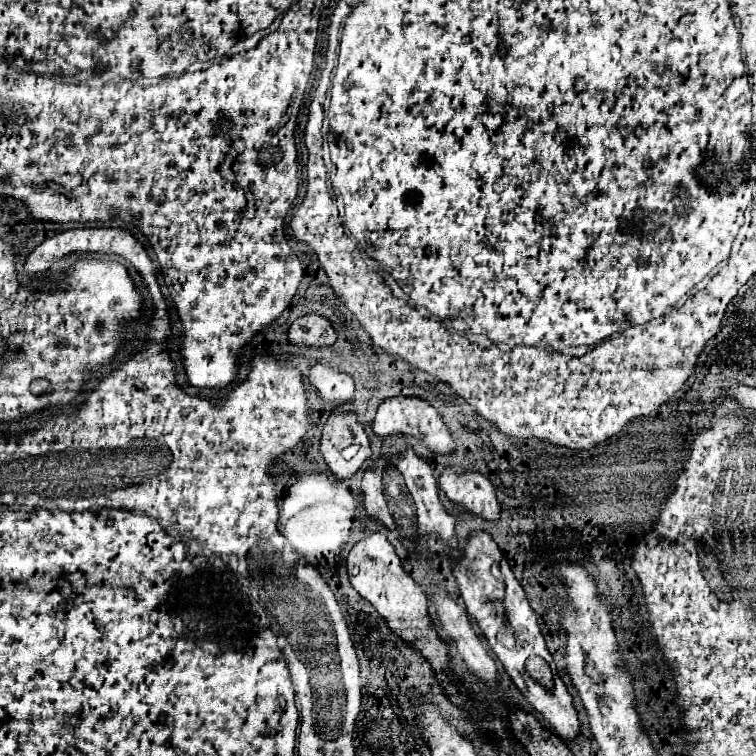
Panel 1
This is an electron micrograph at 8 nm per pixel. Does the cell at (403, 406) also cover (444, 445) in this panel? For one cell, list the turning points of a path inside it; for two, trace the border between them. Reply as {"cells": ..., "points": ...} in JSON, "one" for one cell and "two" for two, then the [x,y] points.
{"cells":"one","points":[[423,423]]}

